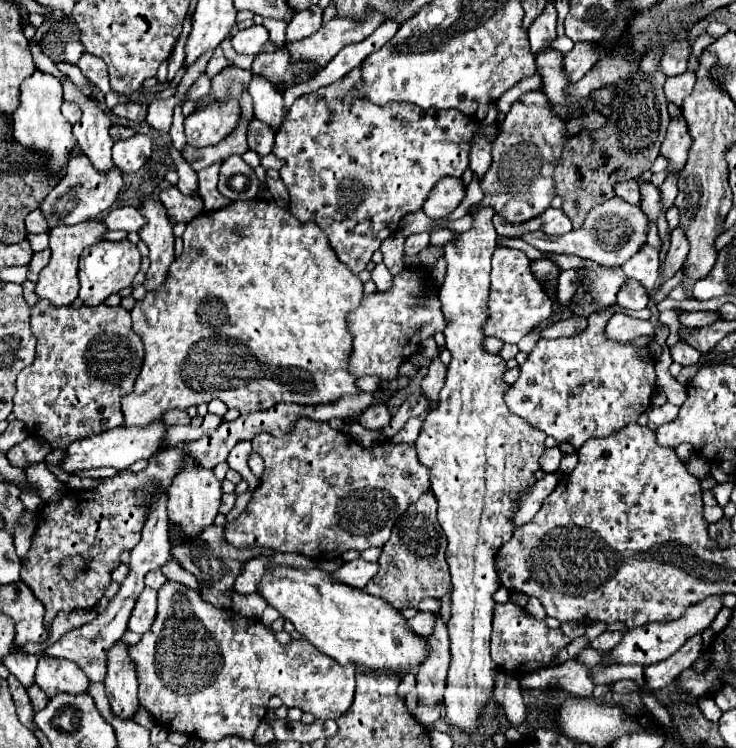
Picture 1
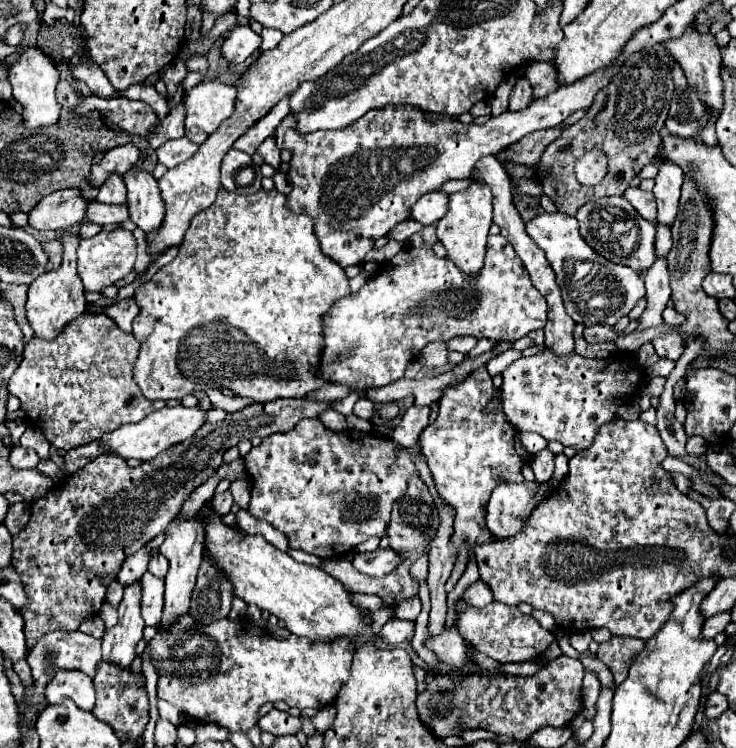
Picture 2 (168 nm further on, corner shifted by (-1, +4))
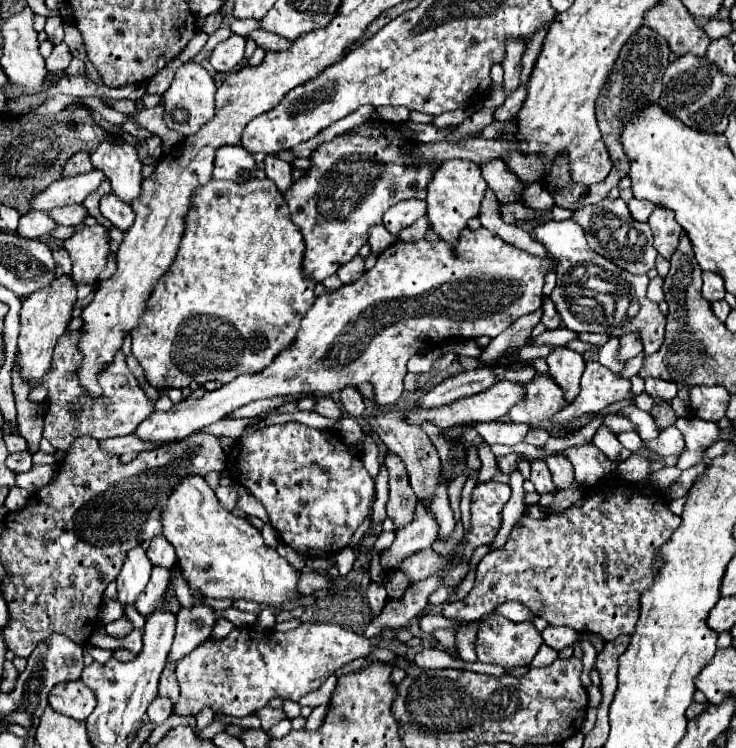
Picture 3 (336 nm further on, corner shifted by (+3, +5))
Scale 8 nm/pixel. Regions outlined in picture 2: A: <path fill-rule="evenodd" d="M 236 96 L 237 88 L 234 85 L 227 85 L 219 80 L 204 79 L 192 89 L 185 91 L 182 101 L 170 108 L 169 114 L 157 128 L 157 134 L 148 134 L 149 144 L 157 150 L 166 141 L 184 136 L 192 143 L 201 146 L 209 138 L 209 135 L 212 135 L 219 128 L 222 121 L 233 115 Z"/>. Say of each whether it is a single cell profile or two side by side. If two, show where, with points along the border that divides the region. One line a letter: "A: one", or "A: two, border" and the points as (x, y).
A: two, border (183, 99), (185, 105), (184, 135)

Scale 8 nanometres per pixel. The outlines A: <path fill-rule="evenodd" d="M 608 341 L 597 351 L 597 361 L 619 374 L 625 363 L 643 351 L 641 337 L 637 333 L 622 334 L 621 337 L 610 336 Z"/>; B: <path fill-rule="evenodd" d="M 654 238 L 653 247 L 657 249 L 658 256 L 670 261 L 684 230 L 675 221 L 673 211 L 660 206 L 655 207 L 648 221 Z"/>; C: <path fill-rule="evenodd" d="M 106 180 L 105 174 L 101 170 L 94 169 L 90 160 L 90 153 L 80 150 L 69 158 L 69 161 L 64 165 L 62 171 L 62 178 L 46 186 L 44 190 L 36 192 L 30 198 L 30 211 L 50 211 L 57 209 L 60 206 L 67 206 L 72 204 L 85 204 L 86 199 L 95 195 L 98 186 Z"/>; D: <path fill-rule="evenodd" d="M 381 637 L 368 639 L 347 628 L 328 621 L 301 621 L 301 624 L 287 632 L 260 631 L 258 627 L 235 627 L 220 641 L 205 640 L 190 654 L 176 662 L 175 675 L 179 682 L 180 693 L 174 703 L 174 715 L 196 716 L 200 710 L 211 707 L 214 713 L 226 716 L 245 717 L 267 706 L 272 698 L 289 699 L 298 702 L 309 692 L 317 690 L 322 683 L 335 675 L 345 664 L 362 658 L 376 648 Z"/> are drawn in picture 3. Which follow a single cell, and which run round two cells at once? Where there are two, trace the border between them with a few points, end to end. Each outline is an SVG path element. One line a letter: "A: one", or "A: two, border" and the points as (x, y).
A: two, border (619, 337), (616, 357), (624, 363)
B: one
C: two, border (94, 169), (78, 173), (62, 177)
D: one

